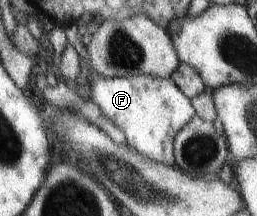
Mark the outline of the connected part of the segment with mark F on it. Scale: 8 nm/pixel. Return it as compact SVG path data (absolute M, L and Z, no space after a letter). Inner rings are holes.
M93 71L89 78L91 99L121 129L126 143L154 161L175 166L175 139L197 115L192 100L170 78L140 74L127 78L109 78Z

